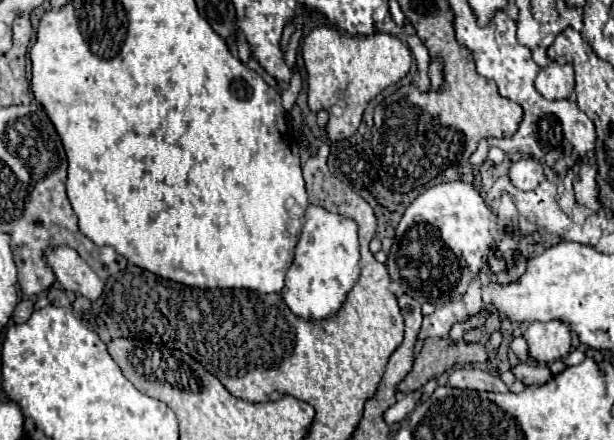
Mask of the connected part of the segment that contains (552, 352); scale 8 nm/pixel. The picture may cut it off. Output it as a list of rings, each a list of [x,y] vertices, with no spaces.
[[[560,320],[532,322],[524,332],[528,342],[528,356],[536,362],[562,360],[570,350],[570,328]]]

